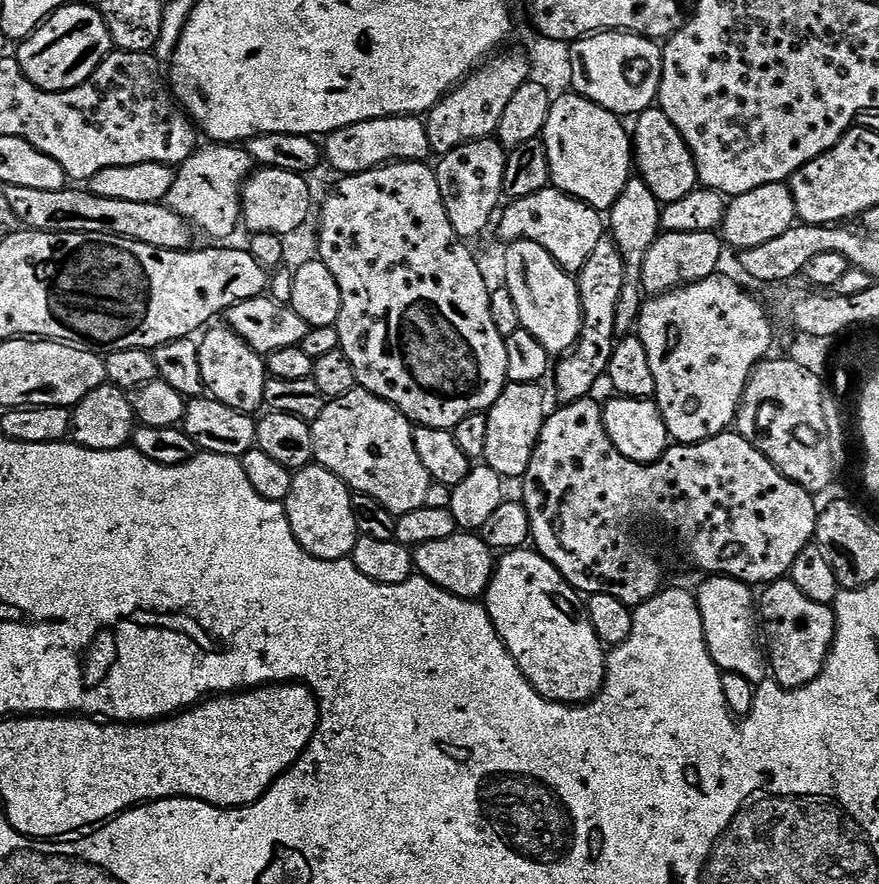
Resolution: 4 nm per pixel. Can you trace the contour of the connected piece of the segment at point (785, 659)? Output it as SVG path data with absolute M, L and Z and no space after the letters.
M791 578L773 580L758 596L758 616L762 621L762 636L766 641L766 659L771 679L783 688L801 688L824 669L836 638L836 614L829 605L810 602Z

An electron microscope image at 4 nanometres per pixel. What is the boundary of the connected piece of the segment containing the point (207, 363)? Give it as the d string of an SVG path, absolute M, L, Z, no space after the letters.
M209 327L198 340L198 362L202 365L202 382L207 395L226 406L234 406L234 410L249 414L259 413L264 408L264 391L266 382L270 379L265 357L254 351L231 328L216 327Z

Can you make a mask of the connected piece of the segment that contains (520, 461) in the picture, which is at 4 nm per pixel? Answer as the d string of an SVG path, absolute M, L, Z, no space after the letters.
M507 383L494 406L486 415L486 446L482 457L483 463L501 476L516 476L523 478L530 466L532 451L540 437L540 431L546 419L544 412L544 392L540 384L510 384Z

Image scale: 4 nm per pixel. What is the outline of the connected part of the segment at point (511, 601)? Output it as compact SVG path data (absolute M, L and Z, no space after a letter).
M527 547L503 553L488 584L486 607L500 640L539 696L545 696L554 704L583 706L600 695L604 675L608 672L605 645L601 644L588 618L588 609L581 593L569 584L568 579L545 556Z

